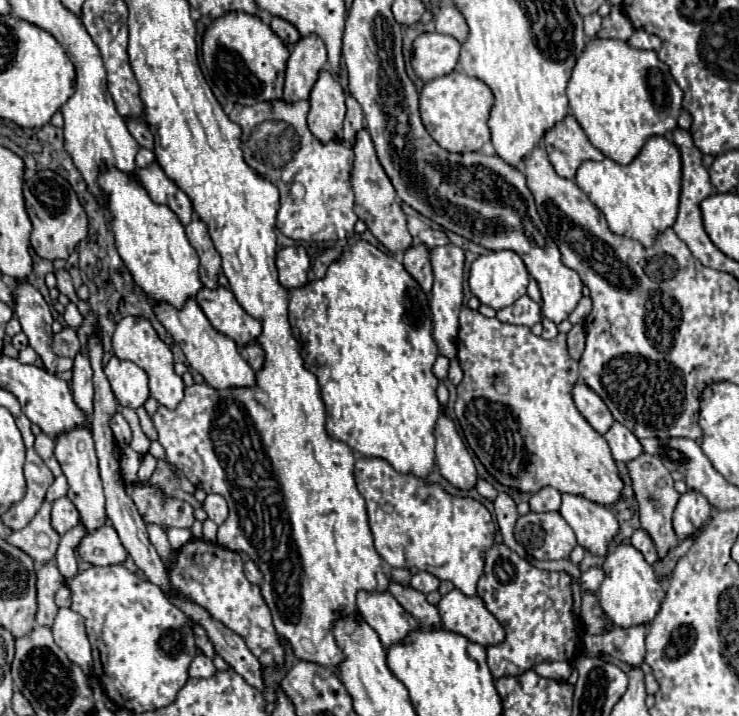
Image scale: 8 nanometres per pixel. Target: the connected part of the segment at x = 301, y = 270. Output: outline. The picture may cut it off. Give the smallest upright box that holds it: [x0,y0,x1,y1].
[277,246,311,288]

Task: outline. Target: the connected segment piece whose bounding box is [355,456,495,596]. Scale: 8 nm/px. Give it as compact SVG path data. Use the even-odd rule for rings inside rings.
M357 458L355 462L357 490L367 502L367 516L371 534L375 540L375 550L393 568L417 568L435 574L439 580L451 580L455 588L465 592L465 596L477 594L477 580L481 578L481 568L485 564L485 552L493 546L495 524L491 512L477 500L467 496L451 496L439 484L429 484L425 478L413 474L395 472L393 466L383 458Z

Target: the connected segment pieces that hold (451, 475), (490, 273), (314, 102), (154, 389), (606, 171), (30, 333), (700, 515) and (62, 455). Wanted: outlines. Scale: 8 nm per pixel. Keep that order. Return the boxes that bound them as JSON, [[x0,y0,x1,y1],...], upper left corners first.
[[435,406,477,490],[469,250,529,310],[309,68,345,142],[113,316,185,408],[575,136,681,246],[11,282,73,374],[673,490,711,540],[55,426,107,532]]

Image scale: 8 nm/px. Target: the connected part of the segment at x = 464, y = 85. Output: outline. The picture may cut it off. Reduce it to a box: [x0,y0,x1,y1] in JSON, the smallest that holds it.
[419,70,493,152]

